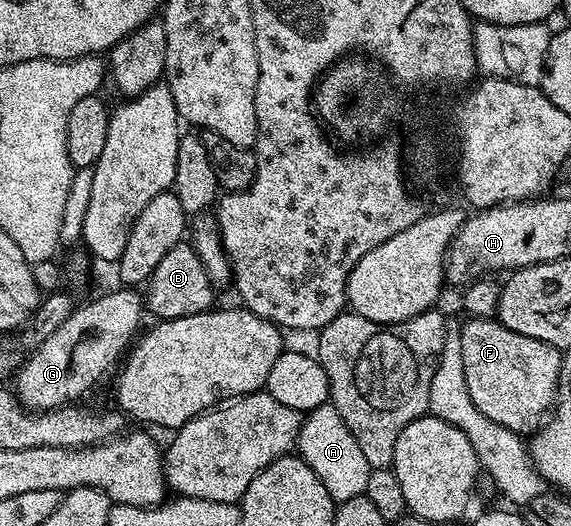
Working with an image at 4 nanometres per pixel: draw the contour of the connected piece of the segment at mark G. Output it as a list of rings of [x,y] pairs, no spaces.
[[[121,287],[115,293],[96,297],[87,305],[79,304],[74,313],[27,356],[30,358],[18,373],[16,388],[16,396],[27,411],[48,413],[63,405],[81,402],[81,397],[110,368],[113,370],[119,358],[131,348],[139,332],[138,324],[144,318],[143,294],[130,287]]]

